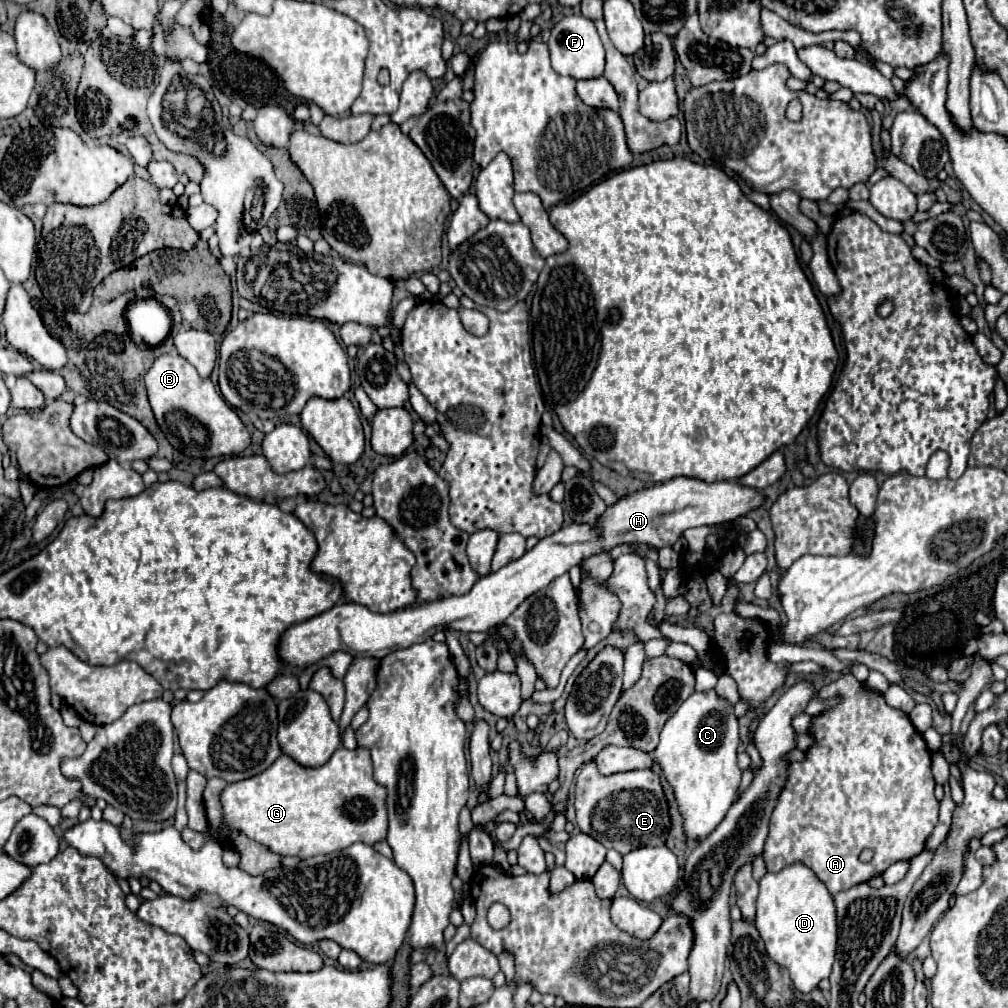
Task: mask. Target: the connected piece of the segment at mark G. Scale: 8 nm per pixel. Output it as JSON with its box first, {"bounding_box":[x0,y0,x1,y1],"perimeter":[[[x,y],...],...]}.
{"bounding_box":[220,747,388,859],"perimeter":[[[340,747],[328,763],[320,765],[320,767],[304,767],[300,763],[296,763],[292,757],[288,755],[280,755],[266,771],[262,771],[260,775],[254,775],[250,779],[244,779],[244,781],[238,781],[238,783],[232,783],[224,789],[220,801],[224,805],[224,823],[228,823],[232,829],[238,829],[242,833],[246,833],[250,839],[270,847],[272,851],[280,853],[280,855],[298,855],[302,859],[308,859],[308,857],[314,857],[314,855],[326,855],[326,853],[332,853],[332,851],[340,851],[344,847],[350,847],[352,843],[356,841],[362,841],[362,843],[368,843],[368,845],[374,845],[378,841],[384,841],[386,839],[386,833],[388,833],[388,807],[386,807],[386,799],[388,799],[388,791],[384,791],[384,787],[380,787],[380,783],[376,783],[374,775],[372,775],[372,757],[368,755],[368,749],[366,747],[356,747],[356,749],[346,749],[346,747]]]}

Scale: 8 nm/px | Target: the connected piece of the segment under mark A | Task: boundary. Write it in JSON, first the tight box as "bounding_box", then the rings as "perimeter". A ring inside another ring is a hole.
{"bounding_box":[764,671,938,895],"perimeter":[[[850,671],[842,673],[836,681],[824,685],[820,691],[818,691],[818,699],[824,701],[824,699],[834,699],[834,697],[840,697],[840,701],[834,705],[834,707],[828,707],[824,709],[822,713],[814,715],[812,717],[812,725],[810,725],[810,731],[814,735],[814,743],[808,747],[806,751],[806,759],[800,761],[800,763],[790,763],[788,767],[788,779],[778,795],[778,801],[776,801],[776,807],[770,815],[770,833],[768,833],[768,839],[766,839],[766,845],[764,845],[764,861],[766,861],[766,867],[768,871],[776,873],[776,871],[782,871],[784,867],[792,865],[792,863],[802,863],[806,865],[808,869],[814,871],[814,875],[826,885],[826,889],[834,895],[838,891],[844,891],[844,889],[850,889],[850,887],[856,887],[860,883],[866,883],[870,881],[872,877],[884,873],[892,863],[896,861],[902,861],[902,859],[912,859],[916,857],[920,851],[924,851],[926,847],[926,839],[928,835],[932,833],[932,829],[936,827],[938,823],[938,799],[934,797],[934,777],[932,777],[932,753],[924,741],[924,737],[914,729],[910,717],[900,711],[900,709],[892,709],[886,701],[884,701],[884,695],[878,693],[878,691],[872,691],[866,683],[858,681]],[[862,849],[872,849],[874,851],[874,857],[868,861],[868,863],[862,863],[860,861],[860,853]]]}

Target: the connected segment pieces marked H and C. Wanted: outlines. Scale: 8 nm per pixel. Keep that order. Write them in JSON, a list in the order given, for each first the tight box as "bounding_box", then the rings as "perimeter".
[{"bounding_box":[278,477,764,669],"perimeter":[[[674,477],[670,481],[656,483],[620,497],[614,505],[606,507],[604,515],[600,515],[594,525],[570,523],[560,531],[540,539],[520,559],[508,563],[496,573],[480,577],[466,595],[422,603],[414,609],[392,613],[374,613],[356,603],[336,603],[332,609],[286,629],[280,637],[278,653],[286,667],[304,669],[336,651],[346,651],[352,657],[386,657],[396,649],[424,643],[444,627],[462,633],[490,631],[492,627],[504,623],[506,617],[526,597],[546,587],[552,579],[568,573],[570,567],[582,565],[582,561],[590,559],[592,555],[608,553],[622,543],[648,543],[656,549],[672,547],[686,529],[734,521],[736,517],[742,517],[748,511],[760,507],[762,501],[764,499],[760,491],[732,481],[706,483],[690,477]]]},{"bounding_box":[652,689,742,839],"perimeter":[[[716,689],[702,693],[694,691],[664,725],[660,743],[652,755],[660,763],[668,783],[674,787],[686,835],[700,839],[708,837],[736,801],[736,789],[742,775],[736,765],[738,743],[740,731],[734,705],[720,699]]]}]

